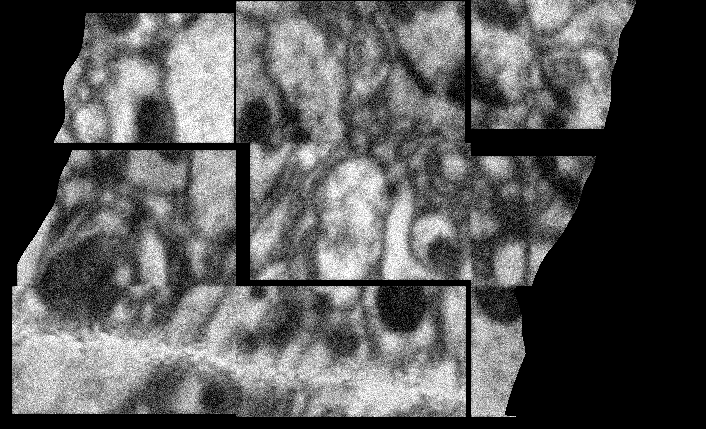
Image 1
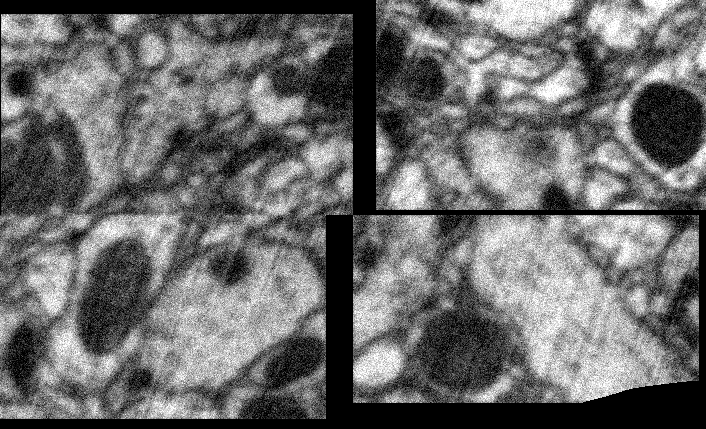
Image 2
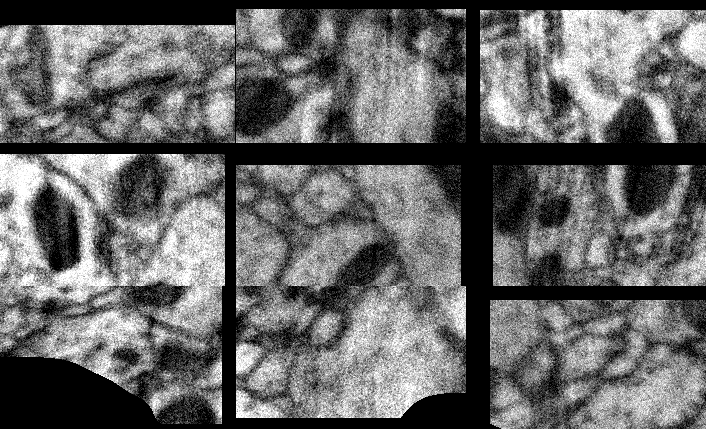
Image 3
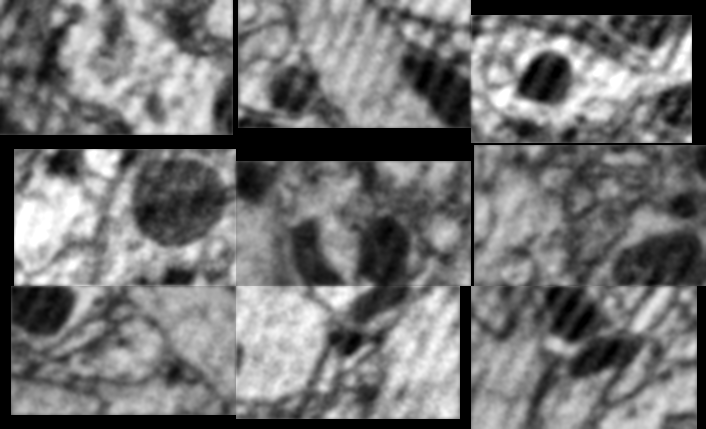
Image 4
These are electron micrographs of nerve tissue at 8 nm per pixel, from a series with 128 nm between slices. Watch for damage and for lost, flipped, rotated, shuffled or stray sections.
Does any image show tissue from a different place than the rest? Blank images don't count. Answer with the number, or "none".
none

